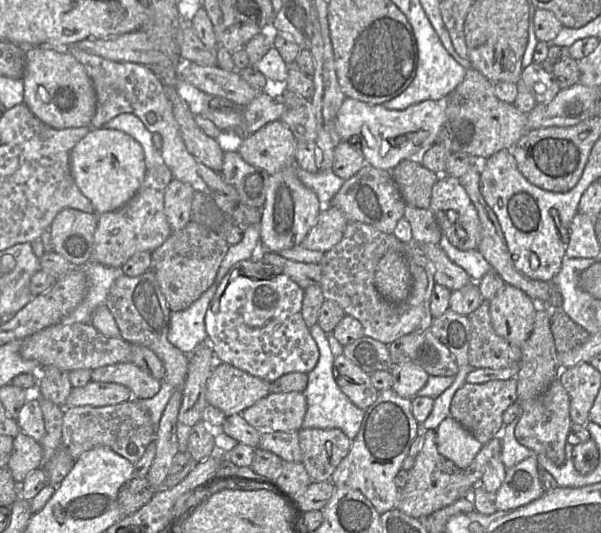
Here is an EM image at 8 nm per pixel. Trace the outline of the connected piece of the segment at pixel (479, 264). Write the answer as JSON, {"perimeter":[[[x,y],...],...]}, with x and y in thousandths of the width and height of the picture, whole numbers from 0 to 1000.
{"perimeter":[[[739,439],[734,441],[729,460],[752,492],[775,508],[787,529],[797,529],[810,510],[819,507],[795,467],[764,469],[749,456]]]}

